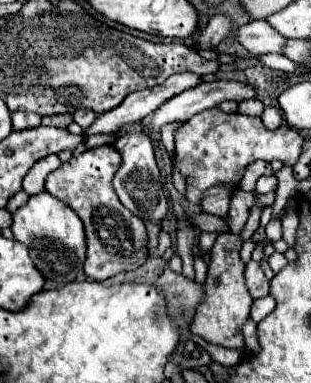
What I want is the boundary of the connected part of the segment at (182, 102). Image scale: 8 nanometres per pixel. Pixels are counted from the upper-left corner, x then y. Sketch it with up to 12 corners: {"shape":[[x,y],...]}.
{"shape":[[227,80],[201,82],[157,108],[151,128],[187,122],[225,100],[243,102],[255,88]]}

